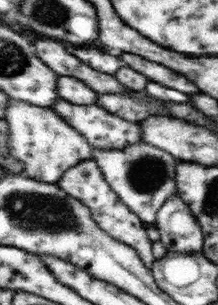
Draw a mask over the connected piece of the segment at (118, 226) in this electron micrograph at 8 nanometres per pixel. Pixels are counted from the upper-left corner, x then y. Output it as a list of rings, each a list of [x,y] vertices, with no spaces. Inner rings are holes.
[[[88,159],[77,163],[76,166],[66,170],[64,177],[56,184],[74,196],[74,199],[81,200],[82,204],[90,207],[98,225],[113,239],[120,240],[121,243],[136,249],[146,267],[150,269],[153,267],[153,263],[156,261],[156,257],[153,256],[154,242],[147,235],[144,221],[136,213],[130,211],[130,208],[126,207],[124,203],[121,203],[117,192],[110,187],[109,182],[105,179],[105,174],[97,160]]]

